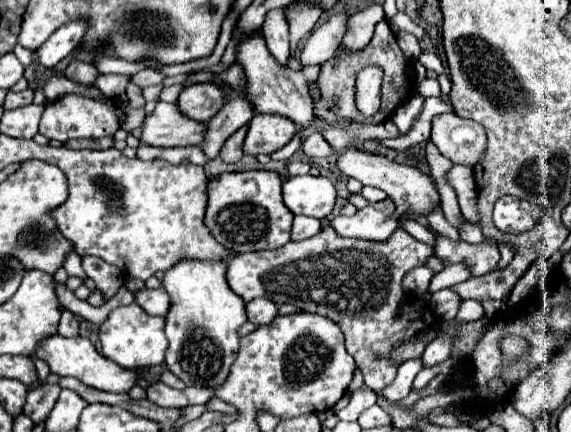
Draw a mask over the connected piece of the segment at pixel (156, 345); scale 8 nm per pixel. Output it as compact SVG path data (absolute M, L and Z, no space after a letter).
M136 303L126 307L116 307L108 319L100 325L100 343L104 357L112 359L124 369L140 369L140 367L154 367L164 363L164 353L168 349L168 339L164 335L164 319L152 317L142 311Z

